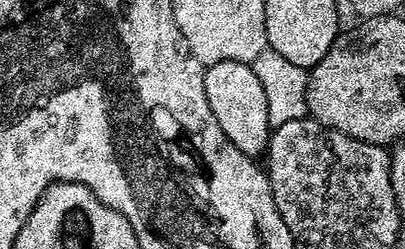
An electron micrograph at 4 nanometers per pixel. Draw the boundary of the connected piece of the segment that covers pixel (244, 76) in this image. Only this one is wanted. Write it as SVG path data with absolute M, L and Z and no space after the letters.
M220 61L211 64L205 70L204 84L206 85L206 101L210 101L210 109L218 125L222 125L222 133L242 153L253 157L265 154L268 146L270 128L266 113L266 93L254 73L252 64L238 61Z

